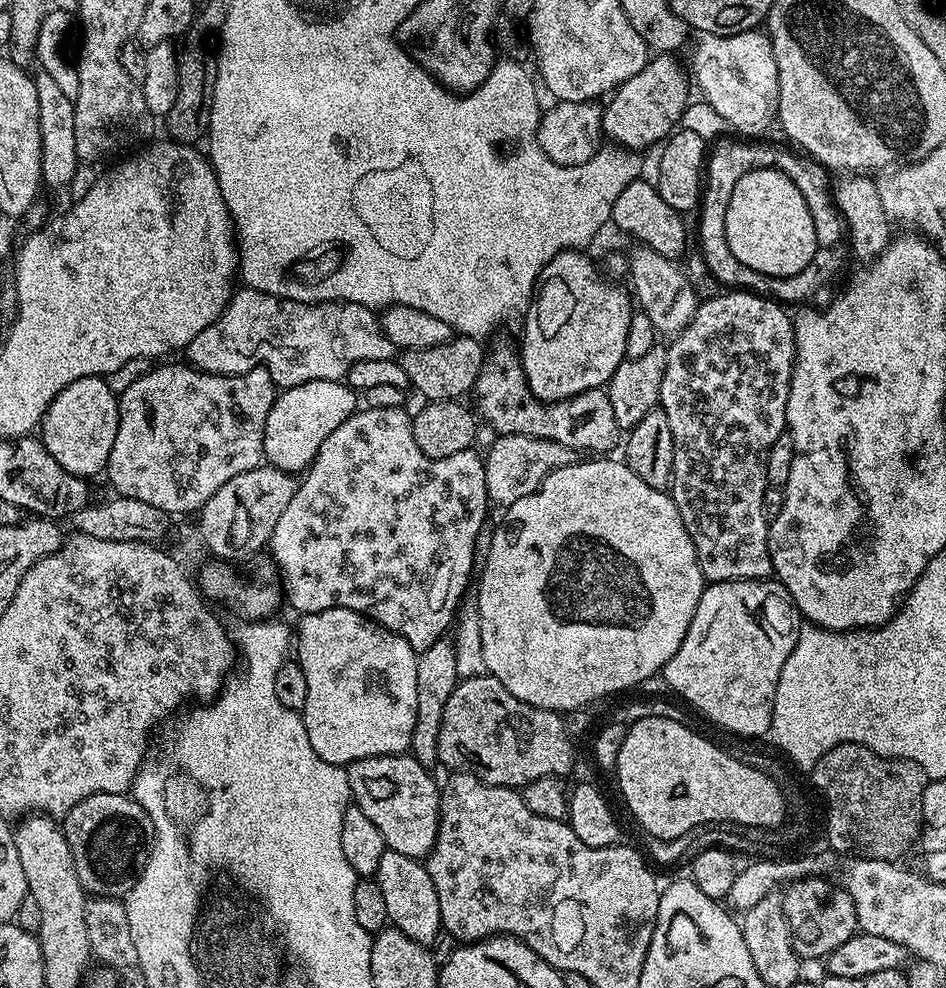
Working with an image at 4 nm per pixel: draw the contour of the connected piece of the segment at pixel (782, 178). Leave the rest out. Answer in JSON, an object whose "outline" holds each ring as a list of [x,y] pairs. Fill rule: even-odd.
{"outline":[[[755,168],[738,178],[730,194],[730,206],[726,206],[726,242],[730,242],[730,254],[742,266],[773,278],[798,274],[814,258],[818,247],[814,218],[806,206],[806,198],[802,198],[802,190],[776,168]]]}

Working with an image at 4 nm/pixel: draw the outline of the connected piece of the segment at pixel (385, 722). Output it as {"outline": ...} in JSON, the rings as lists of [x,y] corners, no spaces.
{"outline":[[[331,608],[321,612],[309,612],[301,615],[300,629],[294,632],[294,656],[300,661],[302,674],[306,674],[306,706],[302,710],[306,734],[310,734],[310,746],[314,746],[314,754],[331,764],[347,766],[362,758],[374,758],[375,756],[399,756],[407,753],[412,747],[412,735],[414,734],[414,718],[418,714],[418,666],[416,658],[418,653],[397,632],[391,632],[389,628],[383,628],[375,620],[369,620],[360,612],[349,608]]]}

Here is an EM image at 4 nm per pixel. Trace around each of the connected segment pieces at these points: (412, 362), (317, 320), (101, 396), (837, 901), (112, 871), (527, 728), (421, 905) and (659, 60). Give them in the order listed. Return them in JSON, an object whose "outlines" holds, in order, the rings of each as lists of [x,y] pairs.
{"outlines":[[[[453,335],[451,340],[429,348],[410,348],[399,357],[408,375],[409,385],[417,388],[425,401],[460,400],[471,393],[486,359],[485,345],[473,336]]],[[[247,286],[241,289],[241,292],[240,289],[233,291],[232,299],[225,306],[222,315],[210,322],[210,326],[206,326],[206,330],[202,330],[202,334],[198,334],[198,338],[188,344],[186,360],[191,367],[219,376],[240,376],[255,368],[265,368],[277,389],[283,390],[315,380],[343,381],[354,362],[366,362],[366,358],[391,360],[397,355],[396,345],[380,329],[377,313],[366,306],[345,300],[303,304]]],[[[87,376],[70,382],[66,390],[62,390],[54,402],[50,402],[40,422],[38,436],[62,470],[75,476],[93,478],[107,469],[119,421],[120,401],[117,393],[113,392],[105,377]]],[[[817,874],[794,880],[783,889],[784,917],[792,935],[797,956],[805,961],[827,958],[851,936],[858,932],[854,902],[847,888],[839,883],[828,885],[823,875]]],[[[119,792],[118,794],[94,794],[78,806],[74,806],[62,817],[64,837],[70,846],[70,854],[74,854],[74,870],[78,870],[78,878],[82,882],[85,893],[92,896],[127,897],[139,877],[140,870],[148,860],[150,845],[154,839],[152,823],[146,810],[131,795]]],[[[487,674],[474,678],[463,678],[457,683],[456,688],[450,694],[450,698],[446,698],[446,710],[442,710],[442,726],[438,730],[438,754],[440,755],[439,763],[441,765],[445,764],[448,770],[463,769],[465,767],[465,756],[472,763],[469,764],[471,771],[475,772],[481,780],[485,780],[487,784],[497,784],[503,788],[515,788],[517,790],[523,789],[524,785],[530,782],[534,782],[534,778],[567,777],[567,772],[572,768],[572,744],[574,744],[573,737],[568,735],[561,713],[551,712],[545,708],[535,708],[518,698],[514,698],[514,694],[510,694],[510,690],[506,690],[506,686],[502,686],[502,682],[498,682],[498,678]]],[[[386,850],[382,854],[382,862],[378,862],[374,878],[382,886],[389,925],[406,934],[408,938],[414,938],[414,942],[432,946],[436,935],[441,935],[442,925],[438,910],[438,890],[434,890],[434,882],[427,867],[420,860],[406,854]]],[[[672,54],[653,55],[646,67],[634,74],[634,78],[611,93],[612,101],[603,107],[602,132],[605,137],[612,139],[609,141],[613,145],[625,150],[641,150],[647,144],[659,145],[683,121],[690,103],[690,76],[687,71],[684,73],[680,69],[676,58]]]]}

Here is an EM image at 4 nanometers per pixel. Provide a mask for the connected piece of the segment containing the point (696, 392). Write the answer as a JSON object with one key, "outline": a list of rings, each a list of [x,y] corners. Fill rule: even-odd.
{"outline":[[[728,290],[725,296],[712,296],[708,301],[697,303],[696,313],[689,324],[675,337],[673,344],[667,345],[668,361],[666,374],[662,378],[659,407],[666,410],[666,419],[670,421],[670,434],[674,446],[674,462],[672,463],[672,482],[670,495],[678,506],[678,514],[682,514],[682,522],[690,534],[690,542],[694,542],[696,557],[705,581],[717,584],[727,580],[766,580],[773,575],[772,559],[768,553],[768,526],[770,520],[764,513],[764,495],[770,487],[766,478],[766,458],[770,446],[779,436],[785,435],[788,419],[786,418],[786,402],[790,394],[792,367],[796,364],[796,329],[793,317],[783,312],[777,301],[765,298],[747,290]]]}

